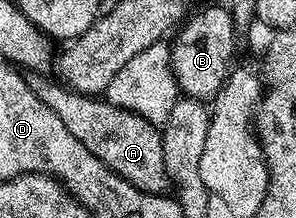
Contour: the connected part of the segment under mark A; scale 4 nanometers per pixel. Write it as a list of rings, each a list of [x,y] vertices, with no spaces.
[[[43,75],[32,76],[29,81],[32,91],[47,104],[53,115],[57,115],[57,119],[61,119],[61,123],[65,123],[65,127],[69,127],[69,132],[87,150],[93,151],[93,155],[97,155],[97,159],[105,163],[105,167],[146,193],[163,195],[168,192],[163,135],[156,125],[133,111],[109,104],[106,99],[77,93],[56,80],[46,81],[47,79]]]

